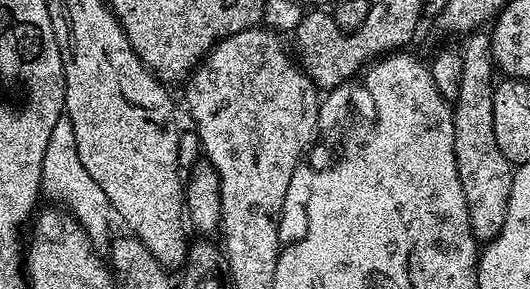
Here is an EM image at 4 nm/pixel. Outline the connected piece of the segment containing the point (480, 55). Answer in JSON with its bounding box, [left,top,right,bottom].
[452,29,514,243]

